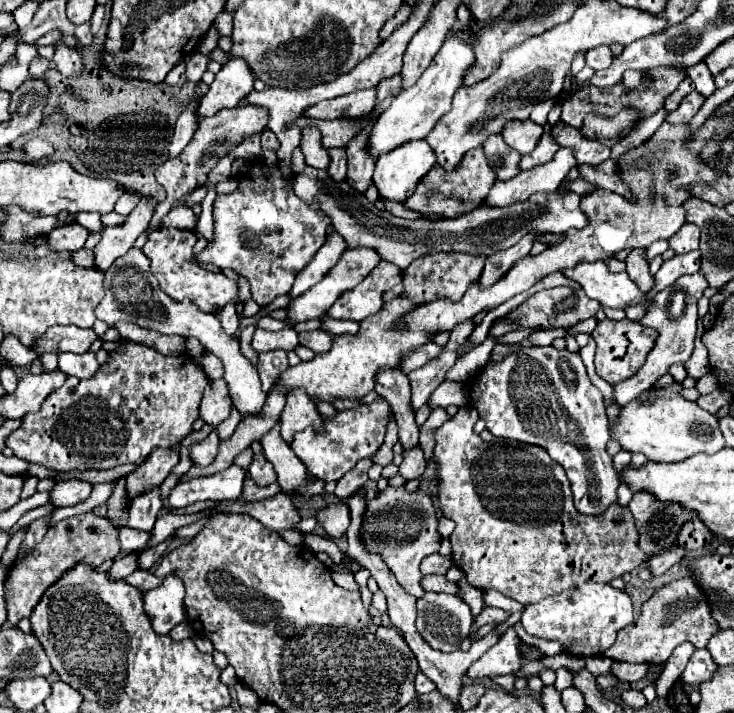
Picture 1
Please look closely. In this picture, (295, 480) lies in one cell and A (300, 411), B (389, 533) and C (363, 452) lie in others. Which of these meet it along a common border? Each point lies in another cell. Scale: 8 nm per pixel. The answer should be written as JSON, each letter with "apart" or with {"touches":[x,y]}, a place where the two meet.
{"A":{"touches":[281,434]},"B":"apart","C":{"touches":[304,465]}}

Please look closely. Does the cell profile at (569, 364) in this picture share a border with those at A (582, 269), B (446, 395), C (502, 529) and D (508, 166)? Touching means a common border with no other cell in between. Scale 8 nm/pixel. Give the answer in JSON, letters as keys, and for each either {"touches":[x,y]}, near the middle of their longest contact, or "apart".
{"A":"apart","B":{"touches":[467,391]},"C":{"touches":[557,463]},"D":"apart"}

